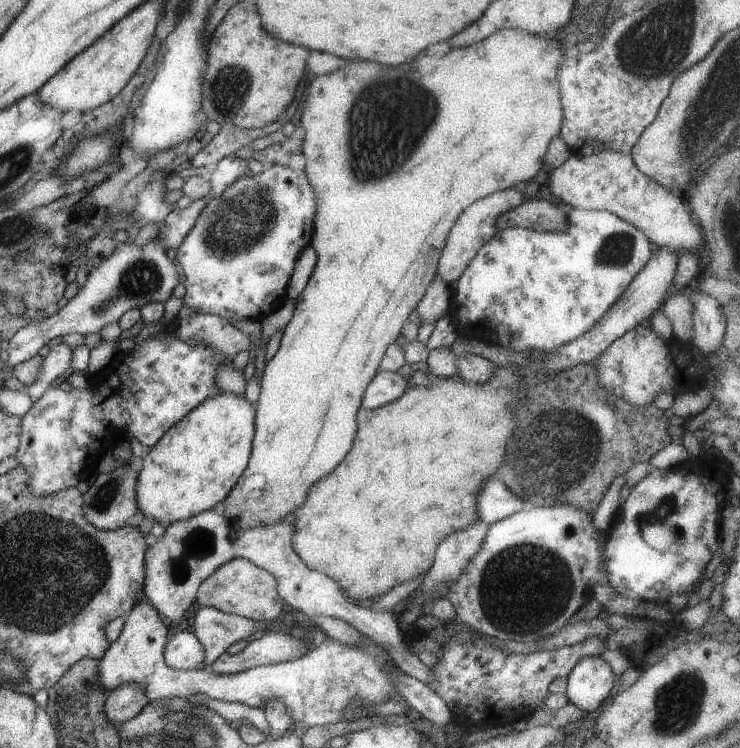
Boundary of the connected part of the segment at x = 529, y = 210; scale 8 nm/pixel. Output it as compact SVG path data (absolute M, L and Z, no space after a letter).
M544 199L524 200L496 218L496 230L520 227L540 232L562 232L571 224L571 213Z

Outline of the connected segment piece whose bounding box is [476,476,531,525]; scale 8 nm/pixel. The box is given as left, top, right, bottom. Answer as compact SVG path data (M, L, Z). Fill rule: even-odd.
M498 476L486 480L486 484L482 484L482 488L478 490L478 500L476 500L478 516L488 525L530 507L526 500L518 498L516 492L506 486Z

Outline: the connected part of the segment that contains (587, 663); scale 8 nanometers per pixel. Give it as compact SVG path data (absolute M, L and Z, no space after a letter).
M600 655L582 658L567 676L569 702L587 712L605 706L611 697L614 675L610 664Z

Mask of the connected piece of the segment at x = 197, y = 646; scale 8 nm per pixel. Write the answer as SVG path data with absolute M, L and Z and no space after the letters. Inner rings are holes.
M186 627L167 640L164 658L166 664L176 670L208 668L202 643Z

